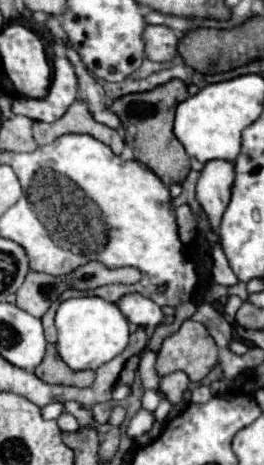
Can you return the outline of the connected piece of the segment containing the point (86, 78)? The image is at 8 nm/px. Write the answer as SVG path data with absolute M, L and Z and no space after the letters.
M66 45L66 57L70 59L70 63L74 65L74 71L78 75L78 85L80 85L80 93L82 93L82 101L88 105L92 117L112 129L118 129L122 127L122 121L116 113L112 113L106 105L106 93L102 89L102 85L90 75L88 67L84 65L84 61L80 59L78 51L72 49L70 45Z

